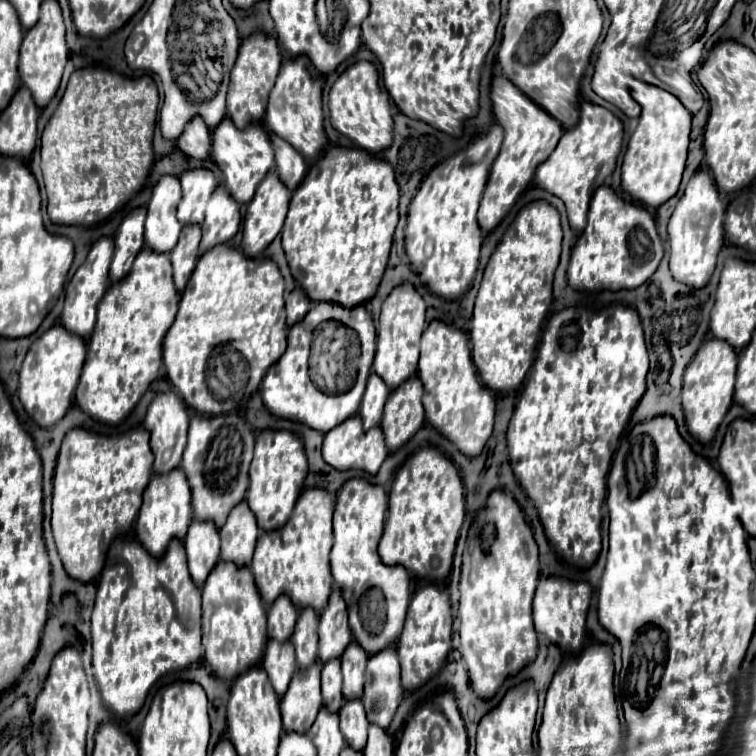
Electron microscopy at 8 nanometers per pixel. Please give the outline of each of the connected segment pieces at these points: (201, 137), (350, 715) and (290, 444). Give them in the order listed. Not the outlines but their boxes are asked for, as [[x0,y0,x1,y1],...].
[[176,118,210,160],[340,702,368,752],[246,430,308,532]]

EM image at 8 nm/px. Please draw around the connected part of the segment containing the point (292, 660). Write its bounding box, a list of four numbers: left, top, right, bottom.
[262,640,296,698]

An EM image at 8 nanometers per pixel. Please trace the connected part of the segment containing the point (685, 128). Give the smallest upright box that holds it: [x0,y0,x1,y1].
[622,80,692,208]

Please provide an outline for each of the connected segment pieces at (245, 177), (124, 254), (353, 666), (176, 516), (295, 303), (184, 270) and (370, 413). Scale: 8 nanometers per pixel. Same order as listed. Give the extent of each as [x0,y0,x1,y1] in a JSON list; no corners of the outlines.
[[212,118,276,204],[110,208,146,282],[342,642,366,700],[136,470,192,558],[286,288,310,326],[170,226,200,292],[360,374,390,430]]

